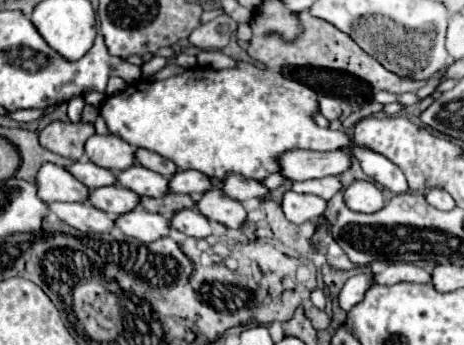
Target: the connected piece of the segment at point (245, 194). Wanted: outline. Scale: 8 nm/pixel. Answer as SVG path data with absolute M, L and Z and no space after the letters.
M229 174L229 178L223 180L223 184L225 184L225 188L223 188L225 194L233 196L239 202L247 202L249 198L261 198L261 200L265 200L271 194L271 190L263 182L249 180L245 176L233 176L233 174Z

